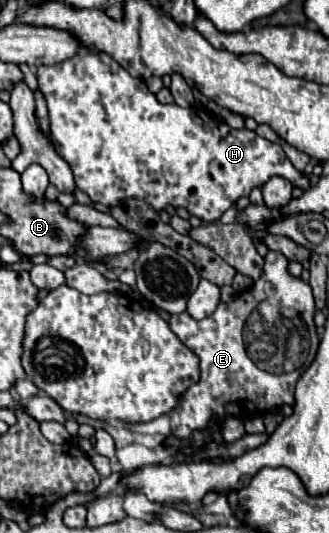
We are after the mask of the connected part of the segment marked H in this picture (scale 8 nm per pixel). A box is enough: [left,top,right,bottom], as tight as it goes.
[36,50,311,222]

